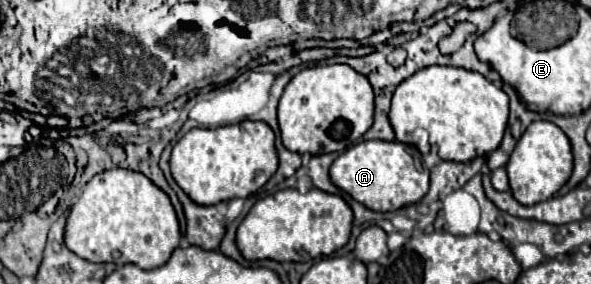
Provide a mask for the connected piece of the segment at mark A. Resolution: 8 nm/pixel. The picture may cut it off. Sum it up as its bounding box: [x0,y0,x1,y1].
[330,141,428,213]

